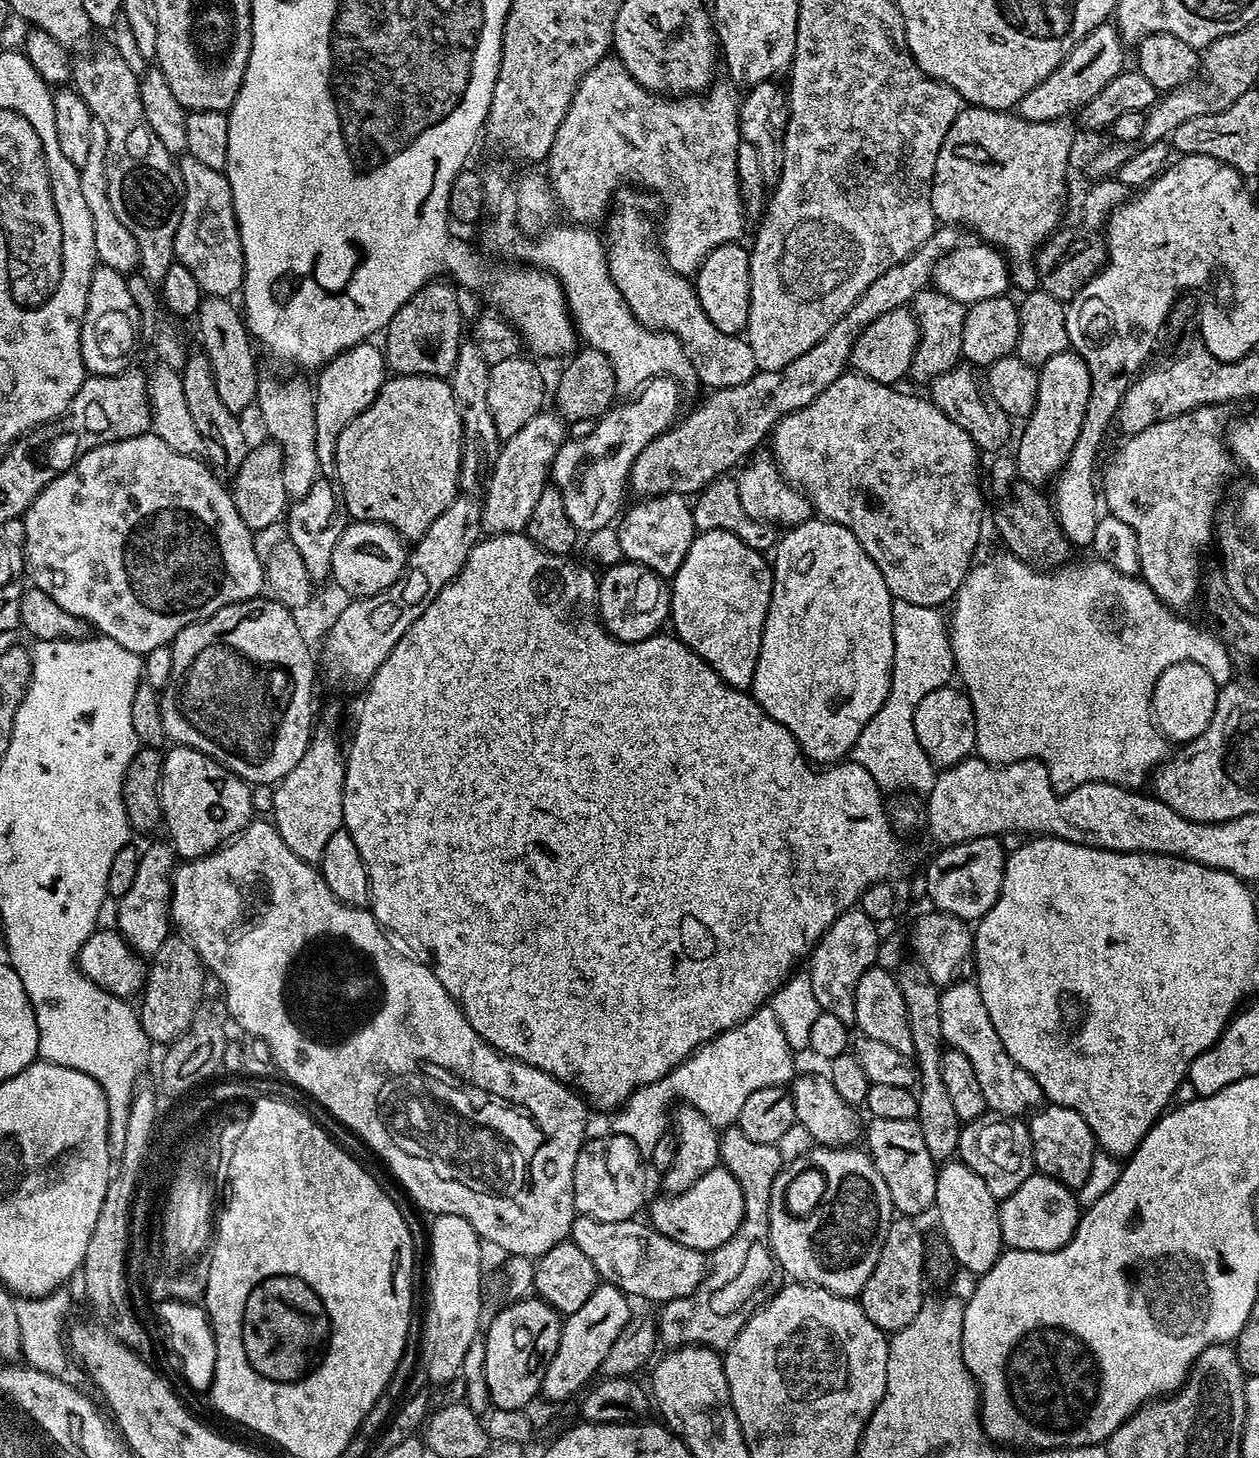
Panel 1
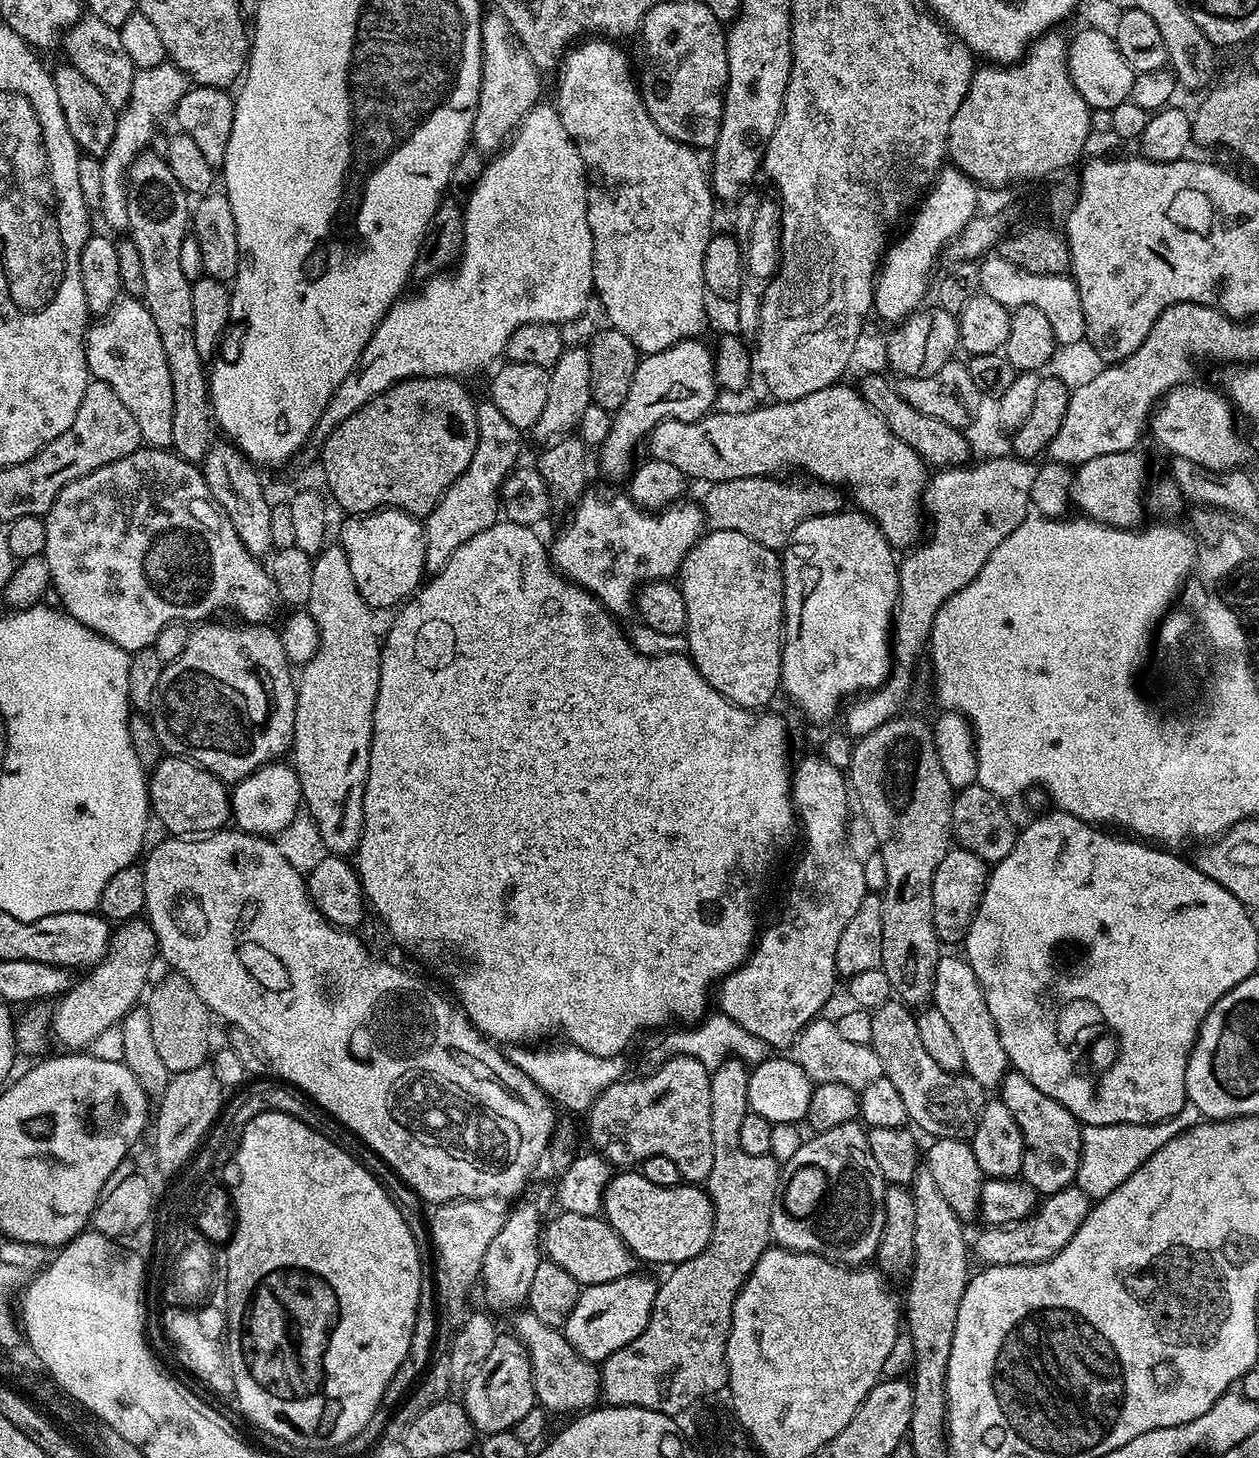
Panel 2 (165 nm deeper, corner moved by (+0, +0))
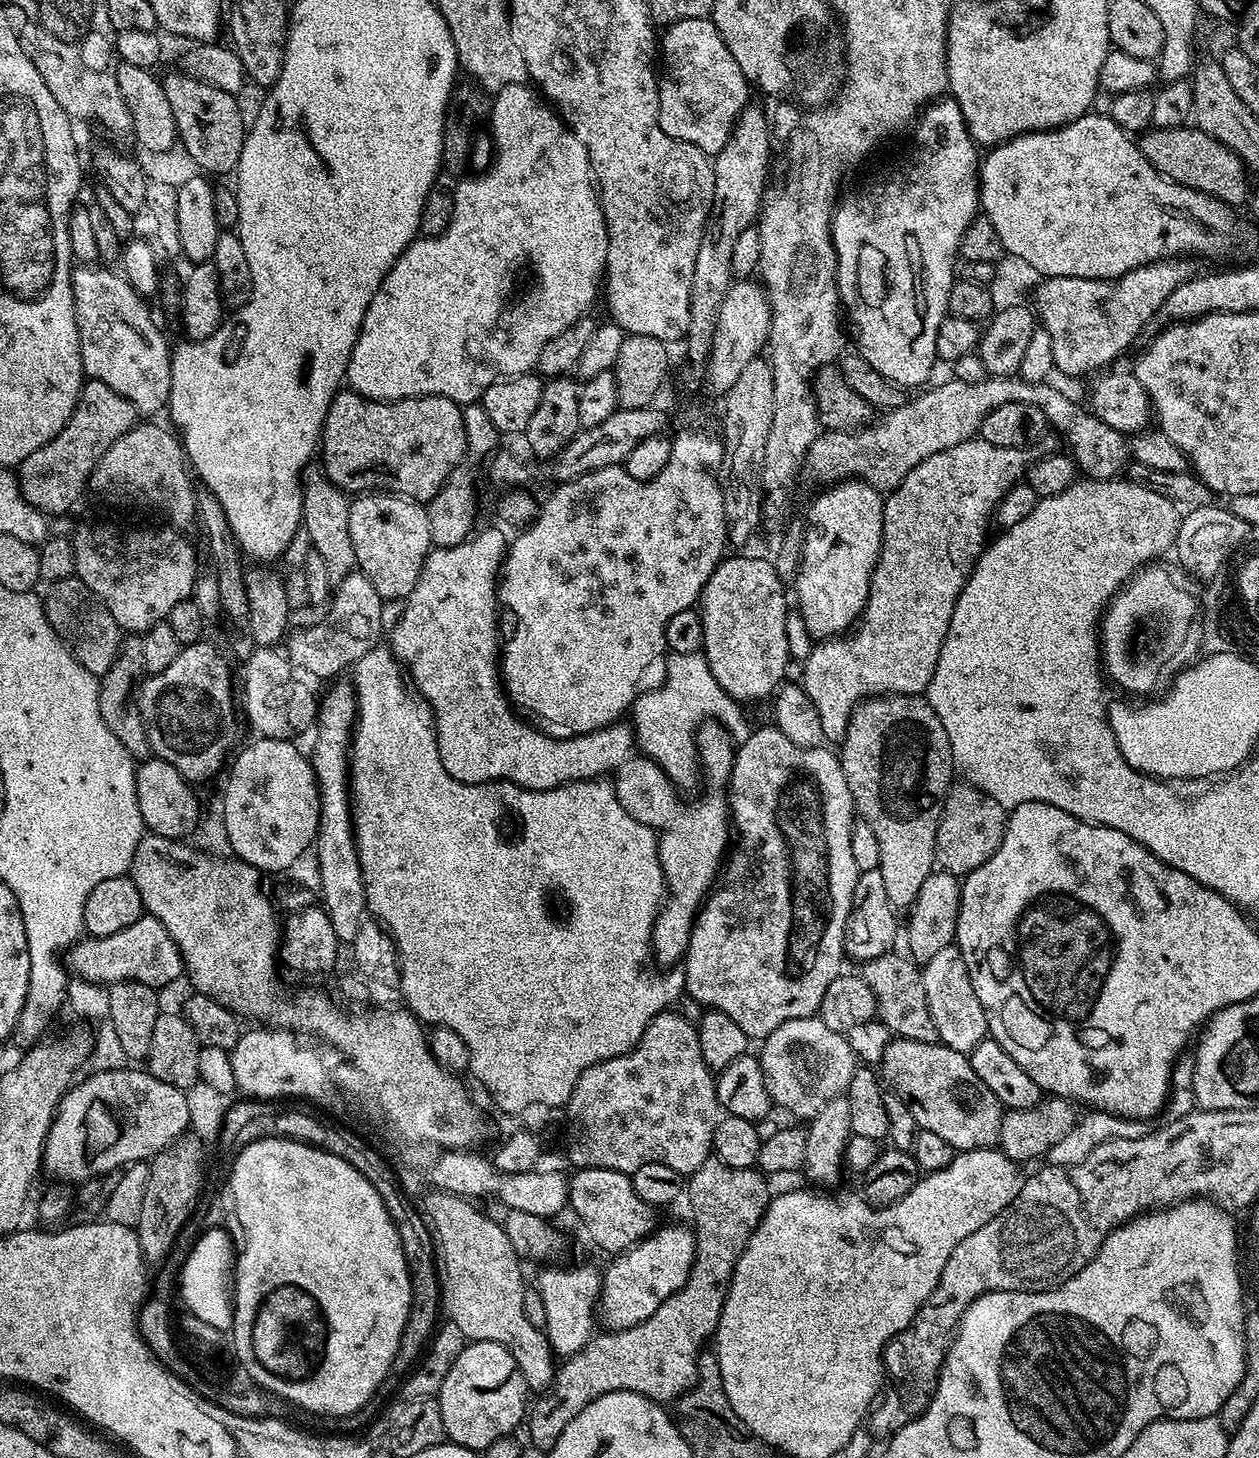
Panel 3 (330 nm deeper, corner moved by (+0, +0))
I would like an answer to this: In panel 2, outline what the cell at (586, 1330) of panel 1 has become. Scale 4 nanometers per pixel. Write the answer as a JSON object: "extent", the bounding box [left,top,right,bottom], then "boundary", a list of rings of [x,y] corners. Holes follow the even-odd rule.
{"extent":[562,1275,658,1362],"boundary":[[[626,1275],[600,1285],[590,1285],[581,1291],[562,1331],[582,1359],[603,1362],[607,1356],[614,1354],[614,1350],[622,1350],[622,1346],[634,1342],[634,1338],[646,1330],[658,1284],[655,1279],[647,1280],[638,1275]]]}

